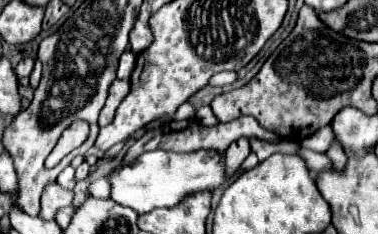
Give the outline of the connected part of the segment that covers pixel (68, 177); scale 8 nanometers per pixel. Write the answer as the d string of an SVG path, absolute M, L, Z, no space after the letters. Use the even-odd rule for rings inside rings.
M67 167L59 177L57 177L57 183L65 189L73 189L75 187L75 169L73 167Z

